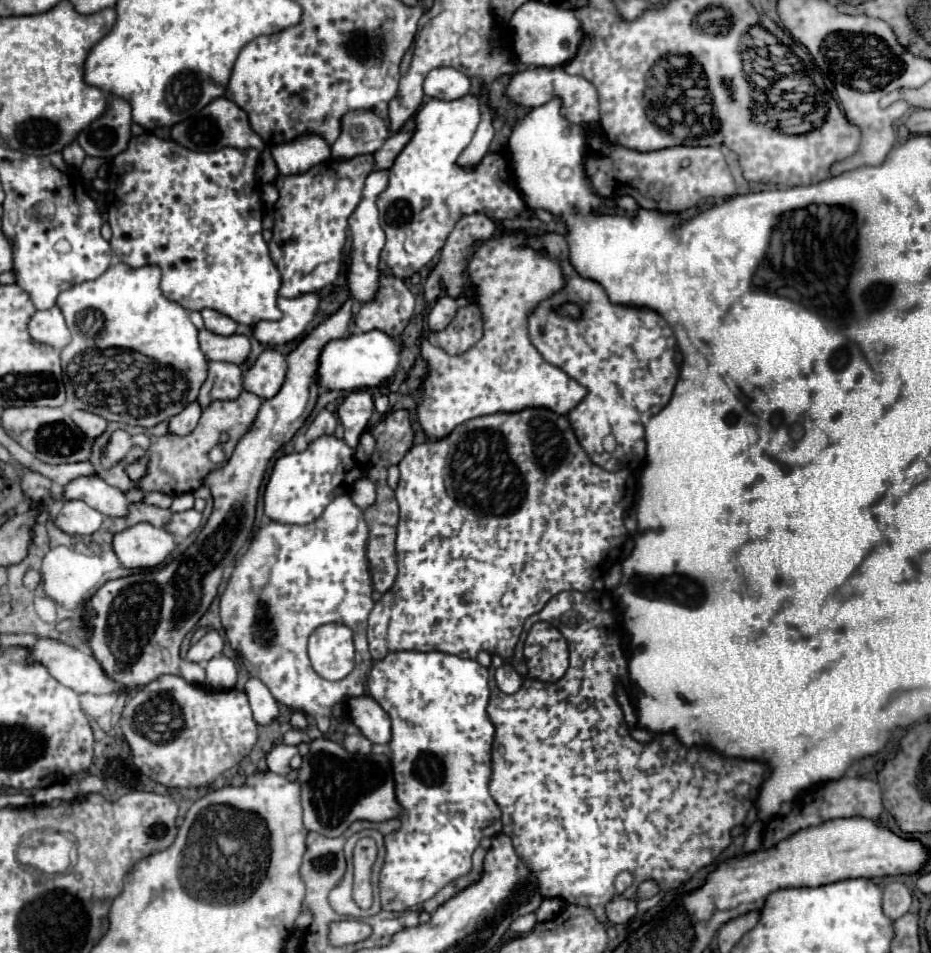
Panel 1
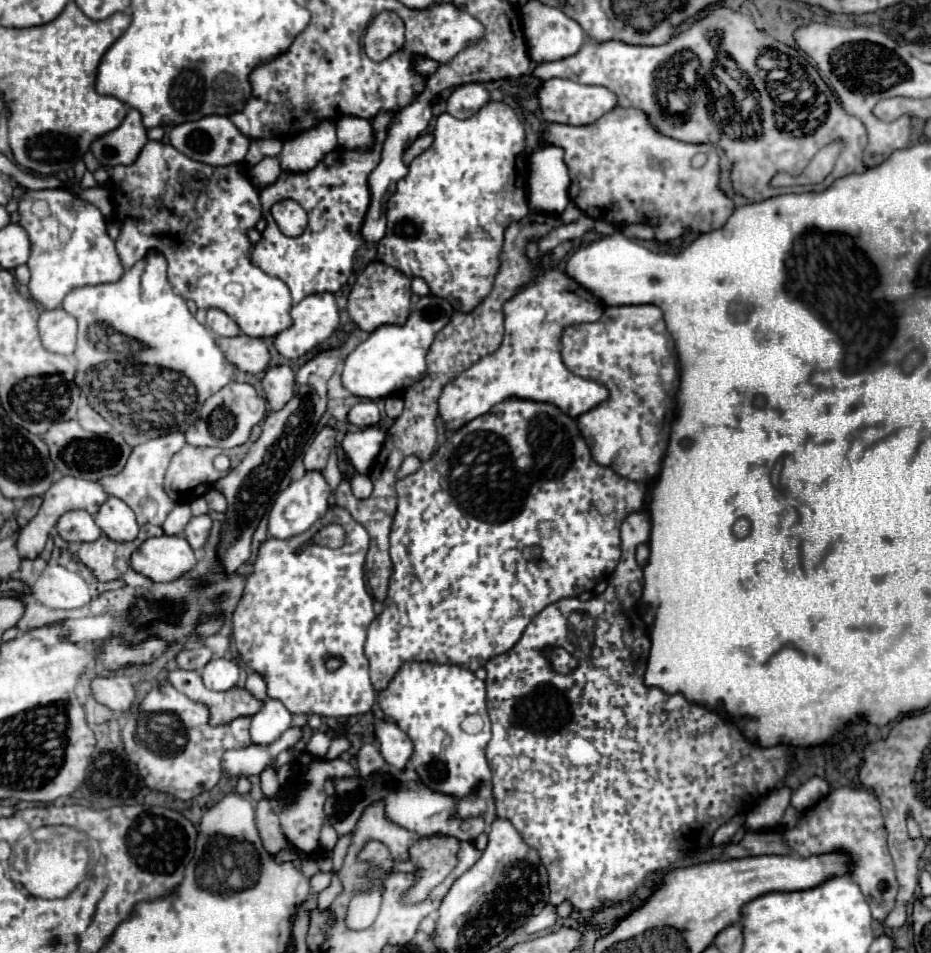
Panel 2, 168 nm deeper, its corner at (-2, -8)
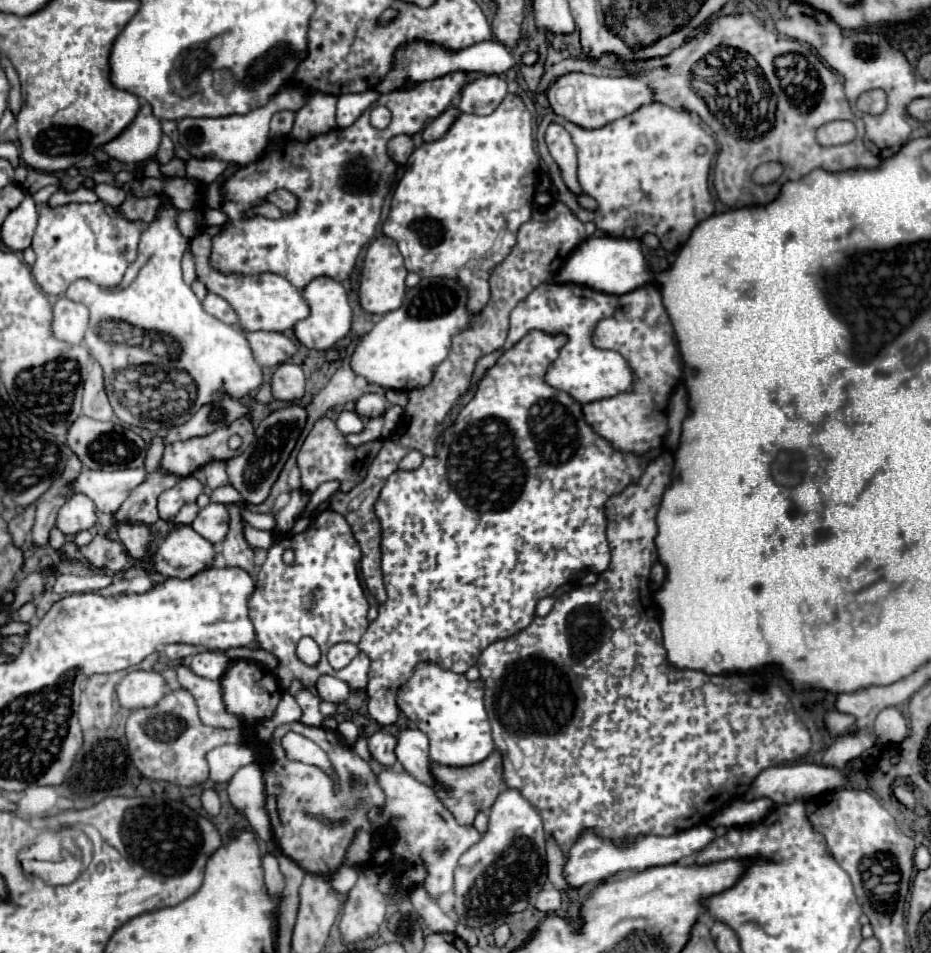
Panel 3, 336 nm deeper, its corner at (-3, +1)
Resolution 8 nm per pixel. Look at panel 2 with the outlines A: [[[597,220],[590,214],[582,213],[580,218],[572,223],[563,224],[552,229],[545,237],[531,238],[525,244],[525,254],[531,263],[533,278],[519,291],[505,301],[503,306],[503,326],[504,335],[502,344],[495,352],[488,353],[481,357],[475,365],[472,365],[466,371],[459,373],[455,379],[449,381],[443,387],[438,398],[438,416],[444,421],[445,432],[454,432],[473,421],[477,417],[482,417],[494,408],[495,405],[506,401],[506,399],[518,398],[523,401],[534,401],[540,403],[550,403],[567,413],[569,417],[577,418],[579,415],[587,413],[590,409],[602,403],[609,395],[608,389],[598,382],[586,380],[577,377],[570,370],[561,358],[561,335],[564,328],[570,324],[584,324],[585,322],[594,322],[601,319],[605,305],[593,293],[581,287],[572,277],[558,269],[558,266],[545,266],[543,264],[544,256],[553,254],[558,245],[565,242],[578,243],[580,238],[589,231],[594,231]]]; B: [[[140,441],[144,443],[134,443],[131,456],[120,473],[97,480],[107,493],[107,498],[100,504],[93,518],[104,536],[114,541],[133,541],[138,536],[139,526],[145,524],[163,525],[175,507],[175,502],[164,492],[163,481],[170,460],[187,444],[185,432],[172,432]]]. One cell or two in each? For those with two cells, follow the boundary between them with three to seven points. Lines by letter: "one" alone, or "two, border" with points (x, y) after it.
A: one
B: two, border (107, 495), (115, 495), (122, 499), (132, 509), (139, 525)

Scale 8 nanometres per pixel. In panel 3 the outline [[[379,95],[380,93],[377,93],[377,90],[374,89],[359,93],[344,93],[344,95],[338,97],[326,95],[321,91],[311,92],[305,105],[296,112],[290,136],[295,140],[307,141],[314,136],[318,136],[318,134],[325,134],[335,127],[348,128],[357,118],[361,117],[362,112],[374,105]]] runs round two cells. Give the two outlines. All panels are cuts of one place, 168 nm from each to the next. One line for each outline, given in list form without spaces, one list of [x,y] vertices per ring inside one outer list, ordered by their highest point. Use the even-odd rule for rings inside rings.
[[[368,89],[359,93],[344,93],[337,97],[336,123],[338,128],[348,128],[361,117],[361,113],[370,109],[377,101],[380,93]]]
[[[321,91],[311,92],[305,105],[296,112],[290,136],[295,140],[307,141],[337,127],[337,100],[334,95],[326,95]]]

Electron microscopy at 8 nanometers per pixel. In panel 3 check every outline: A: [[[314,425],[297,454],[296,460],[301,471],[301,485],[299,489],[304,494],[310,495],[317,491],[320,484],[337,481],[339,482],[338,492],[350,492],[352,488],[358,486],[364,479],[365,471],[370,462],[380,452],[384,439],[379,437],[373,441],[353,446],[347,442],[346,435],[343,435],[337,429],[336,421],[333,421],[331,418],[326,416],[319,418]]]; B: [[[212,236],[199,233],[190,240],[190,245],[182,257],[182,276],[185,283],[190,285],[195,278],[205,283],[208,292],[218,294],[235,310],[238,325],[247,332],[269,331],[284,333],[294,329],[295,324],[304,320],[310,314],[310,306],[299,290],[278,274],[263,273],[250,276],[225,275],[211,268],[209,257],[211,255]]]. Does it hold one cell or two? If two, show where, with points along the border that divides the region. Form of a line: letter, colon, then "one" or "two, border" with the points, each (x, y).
A: one
B: two, border (189, 246), (193, 256), (196, 277)

